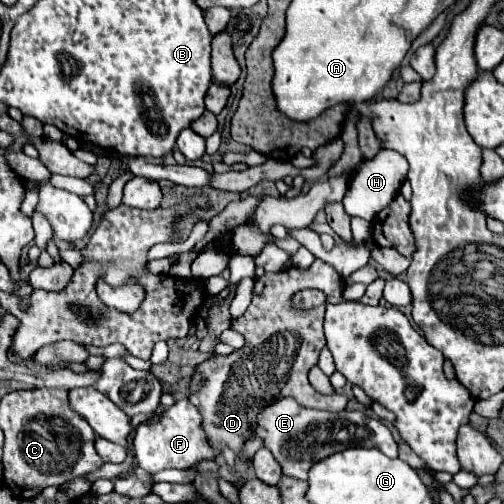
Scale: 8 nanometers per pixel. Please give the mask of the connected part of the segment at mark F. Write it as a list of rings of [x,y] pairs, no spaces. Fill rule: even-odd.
[[[187,398],[177,400],[169,410],[165,410],[165,414],[161,416],[161,420],[157,424],[153,424],[153,426],[141,424],[137,428],[133,446],[137,450],[139,466],[151,474],[161,472],[165,468],[191,468],[199,460],[217,458],[217,452],[207,444],[205,432],[201,430],[201,414]]]

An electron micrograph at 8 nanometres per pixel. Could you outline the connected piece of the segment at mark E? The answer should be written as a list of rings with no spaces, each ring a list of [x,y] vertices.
[[[281,398],[279,402],[267,406],[257,418],[257,422],[259,428],[255,436],[261,436],[265,440],[265,448],[273,452],[273,456],[283,468],[283,474],[299,480],[307,480],[311,464],[345,448],[379,448],[389,458],[397,458],[399,454],[391,430],[381,420],[371,418],[363,412],[331,414],[323,410],[307,410],[293,398]]]

